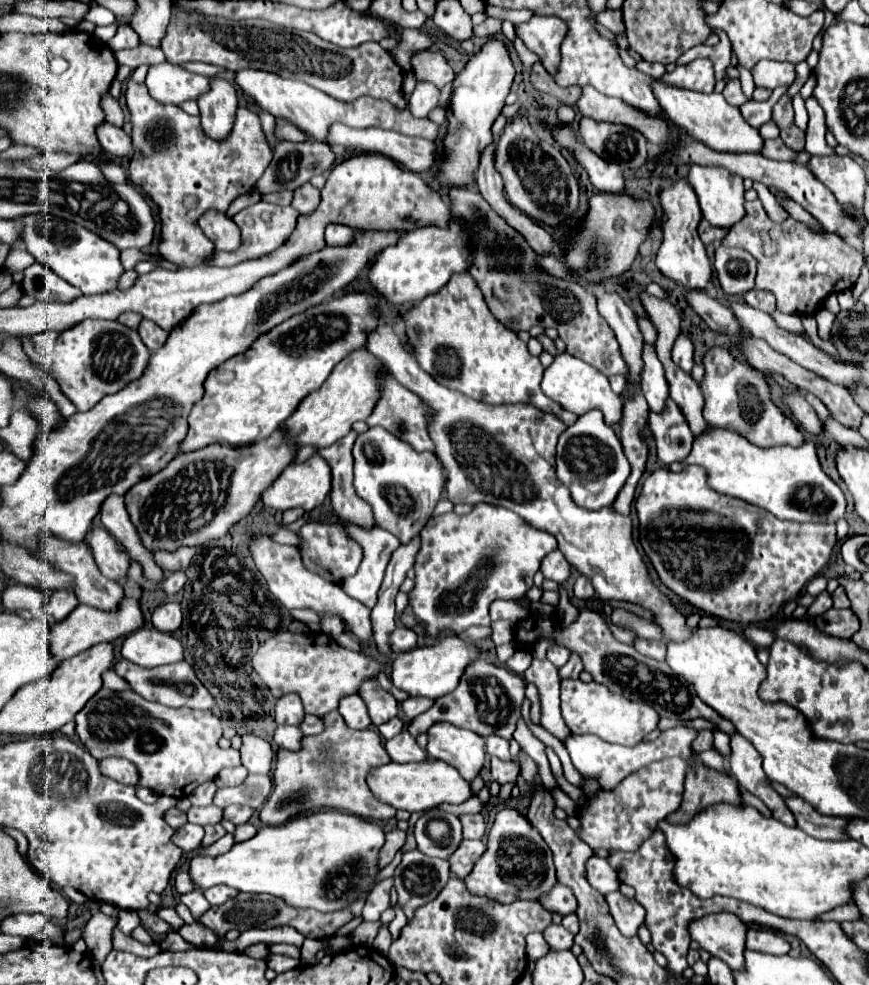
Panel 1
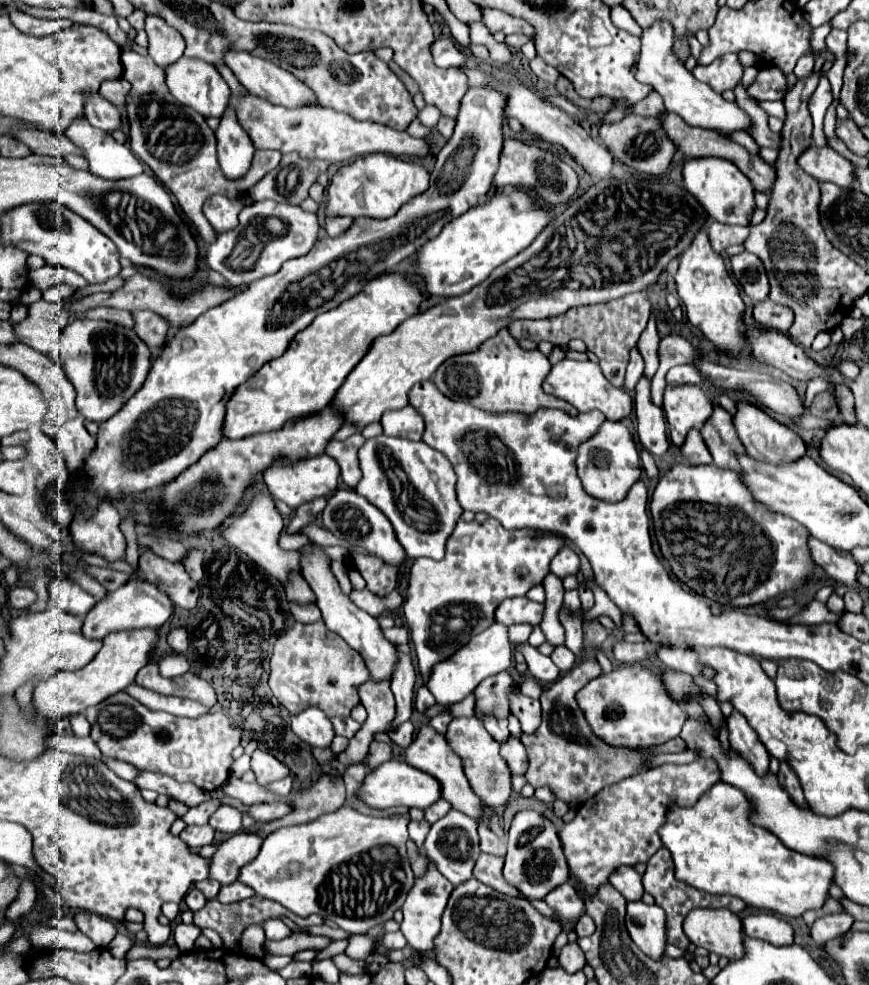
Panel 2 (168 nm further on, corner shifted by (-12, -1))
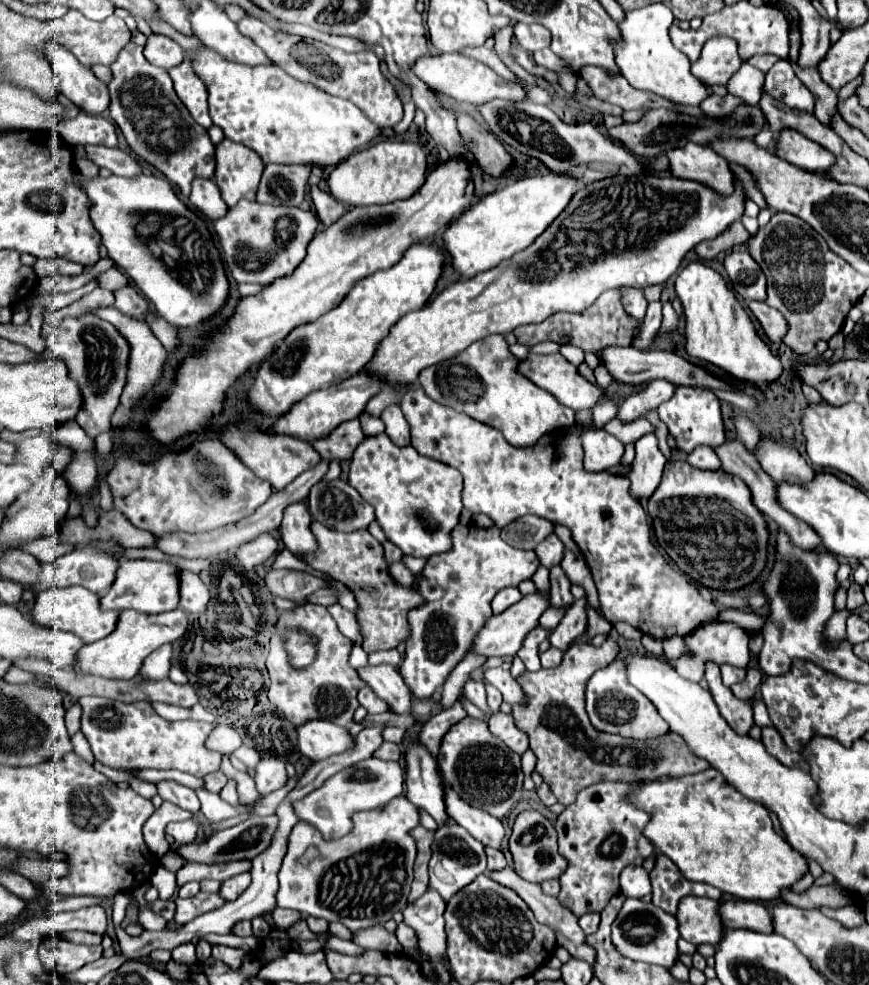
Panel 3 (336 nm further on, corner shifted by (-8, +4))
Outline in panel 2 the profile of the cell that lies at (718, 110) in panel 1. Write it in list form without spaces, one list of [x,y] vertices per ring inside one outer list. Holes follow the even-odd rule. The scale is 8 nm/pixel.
[[[658,20],[650,28],[642,30],[642,52],[636,66],[636,80],[652,86],[656,90],[668,112],[674,112],[682,116],[682,120],[690,126],[700,126],[708,130],[720,130],[722,134],[734,132],[734,130],[746,130],[750,126],[750,118],[744,110],[738,108],[734,102],[726,102],[718,92],[714,92],[708,84],[694,78],[690,70],[686,70],[684,62],[674,54],[674,28],[672,24]]]

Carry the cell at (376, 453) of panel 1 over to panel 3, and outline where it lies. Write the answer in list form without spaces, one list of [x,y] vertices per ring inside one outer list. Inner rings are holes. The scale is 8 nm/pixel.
[[[386,433],[366,437],[354,451],[350,461],[350,485],[372,503],[376,521],[388,541],[412,557],[428,557],[448,551],[450,531],[458,525],[460,499],[460,471],[440,463],[432,457],[418,455],[410,445],[394,445]]]

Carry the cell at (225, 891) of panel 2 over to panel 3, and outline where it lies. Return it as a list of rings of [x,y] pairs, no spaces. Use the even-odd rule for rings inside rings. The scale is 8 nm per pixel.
[[[248,873],[234,875],[234,877],[230,877],[228,881],[222,883],[220,895],[222,895],[226,901],[232,901],[232,899],[236,899],[236,895],[240,895],[240,893],[248,887],[248,883],[250,883],[250,875],[248,875]]]

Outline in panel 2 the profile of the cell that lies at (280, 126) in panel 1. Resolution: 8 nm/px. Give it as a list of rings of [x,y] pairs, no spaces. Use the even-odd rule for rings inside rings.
[[[250,92],[242,96],[230,94],[228,106],[236,112],[240,126],[248,132],[254,148],[258,150],[278,150],[280,154],[296,152],[304,160],[328,160],[330,164],[348,162],[362,154],[384,152],[394,156],[414,156],[424,158],[428,154],[428,144],[424,140],[408,136],[408,132],[398,132],[384,124],[370,120],[354,120],[350,114],[336,112],[322,104],[304,104],[296,108],[286,108],[258,98]]]

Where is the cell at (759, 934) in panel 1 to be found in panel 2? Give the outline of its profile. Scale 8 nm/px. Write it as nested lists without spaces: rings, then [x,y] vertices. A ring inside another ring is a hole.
[[[754,912],[744,916],[742,930],[746,936],[766,940],[774,946],[788,946],[794,942],[792,926],[786,920],[774,918],[774,914],[768,914],[768,912]]]

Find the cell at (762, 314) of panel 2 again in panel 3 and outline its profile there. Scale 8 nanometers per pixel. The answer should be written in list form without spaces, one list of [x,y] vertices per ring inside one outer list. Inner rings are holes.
[[[750,301],[748,307],[754,313],[754,317],[760,321],[768,339],[774,343],[780,343],[788,333],[788,323],[784,315],[778,309],[772,309],[770,305],[766,305],[766,301]]]

